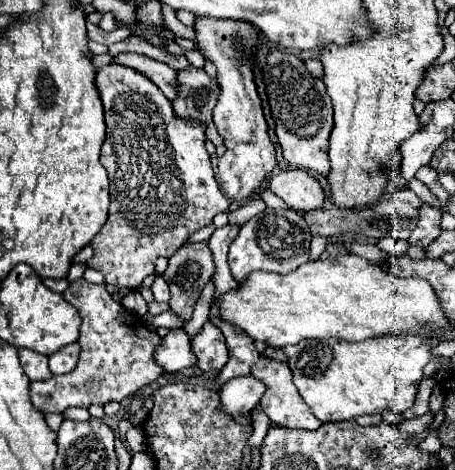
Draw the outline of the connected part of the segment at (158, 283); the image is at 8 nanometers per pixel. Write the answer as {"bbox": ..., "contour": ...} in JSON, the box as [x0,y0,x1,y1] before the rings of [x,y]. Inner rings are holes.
{"bbox":[151,275,169,303],"contour":[[[161,275],[155,277],[151,291],[155,295],[155,301],[163,301],[163,303],[169,301],[169,287],[167,287],[167,283],[165,283],[165,279]]]}

